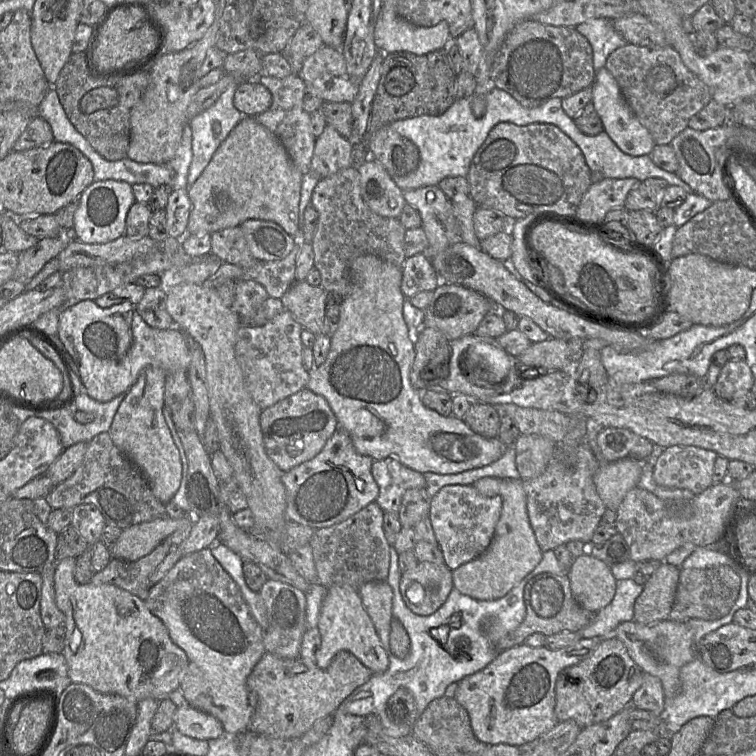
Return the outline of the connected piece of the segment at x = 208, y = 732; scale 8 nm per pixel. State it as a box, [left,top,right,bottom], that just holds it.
[173,705,224,741]

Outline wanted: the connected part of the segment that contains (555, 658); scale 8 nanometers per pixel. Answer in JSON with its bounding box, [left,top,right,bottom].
[454,638,603,747]

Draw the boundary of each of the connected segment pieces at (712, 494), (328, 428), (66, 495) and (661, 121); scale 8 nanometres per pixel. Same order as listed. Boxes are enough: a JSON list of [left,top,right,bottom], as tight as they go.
[[616,480,751,563],[260,388,339,473],[46,432,169,529],[605,44,711,145]]

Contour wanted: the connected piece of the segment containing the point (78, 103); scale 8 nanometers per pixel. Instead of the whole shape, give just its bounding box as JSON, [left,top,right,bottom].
[52,52,148,161]

